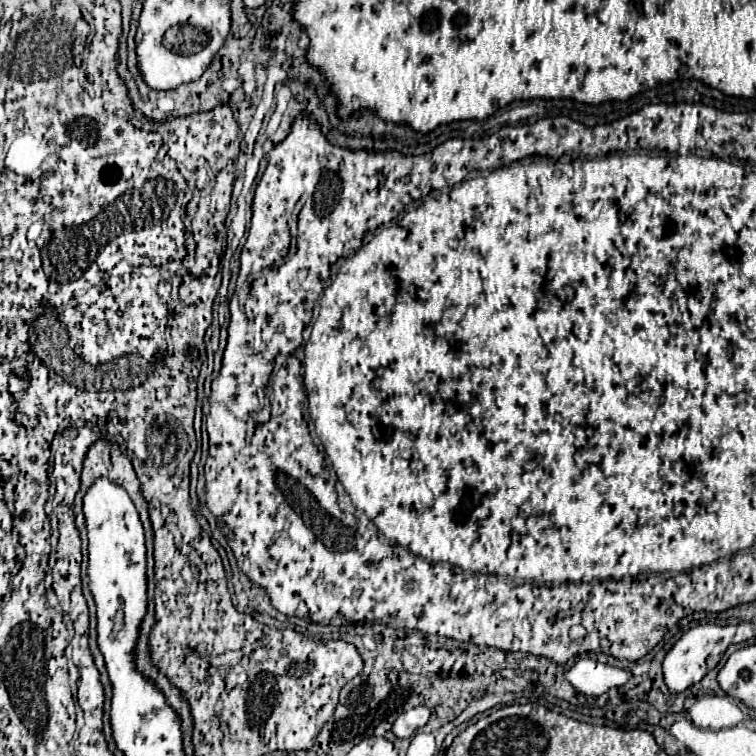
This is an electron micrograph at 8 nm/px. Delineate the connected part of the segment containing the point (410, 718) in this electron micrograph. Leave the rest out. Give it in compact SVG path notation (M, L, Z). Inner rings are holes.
M413 707L395 719L393 733L397 737L411 737L419 727L423 727L429 721L429 715L431 711L427 707Z

